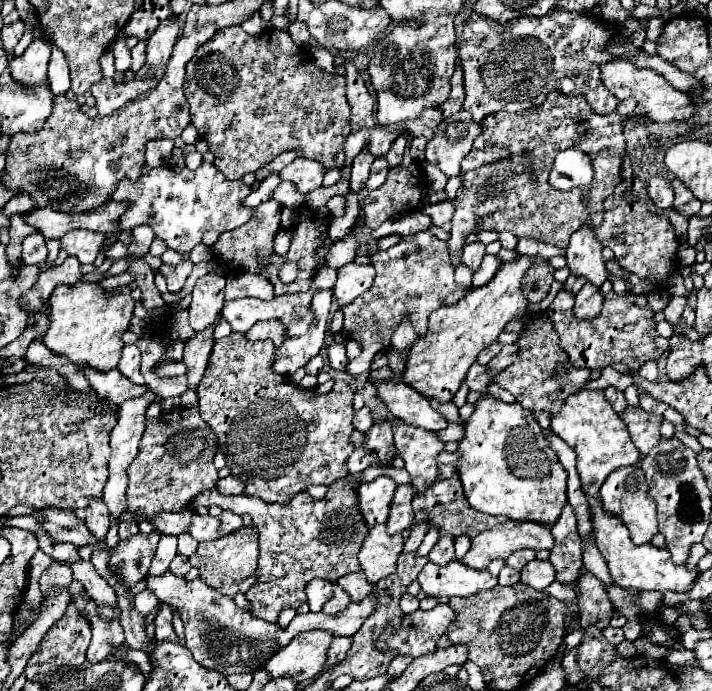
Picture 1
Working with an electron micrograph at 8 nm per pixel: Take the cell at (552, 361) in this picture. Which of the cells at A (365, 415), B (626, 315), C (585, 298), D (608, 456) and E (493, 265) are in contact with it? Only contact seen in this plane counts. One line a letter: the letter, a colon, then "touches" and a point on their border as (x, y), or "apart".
A: apart
B: touches (562, 347)
C: apart
D: touches (564, 401)
E: apart

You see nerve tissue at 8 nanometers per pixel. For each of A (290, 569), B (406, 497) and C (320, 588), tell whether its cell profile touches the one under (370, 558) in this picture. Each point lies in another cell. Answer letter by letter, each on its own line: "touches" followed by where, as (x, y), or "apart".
A: touches (360, 550)
B: touches (388, 532)
C: apart

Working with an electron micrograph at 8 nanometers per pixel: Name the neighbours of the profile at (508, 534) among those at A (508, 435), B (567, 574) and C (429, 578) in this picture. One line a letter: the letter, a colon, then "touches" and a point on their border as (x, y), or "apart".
A: touches (529, 521)
B: touches (552, 537)
C: touches (472, 567)

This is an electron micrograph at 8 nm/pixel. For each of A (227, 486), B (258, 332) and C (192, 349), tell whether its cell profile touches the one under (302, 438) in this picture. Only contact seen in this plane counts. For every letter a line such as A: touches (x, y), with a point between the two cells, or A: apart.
A: touches (242, 481)
B: touches (260, 339)
C: touches (207, 365)

